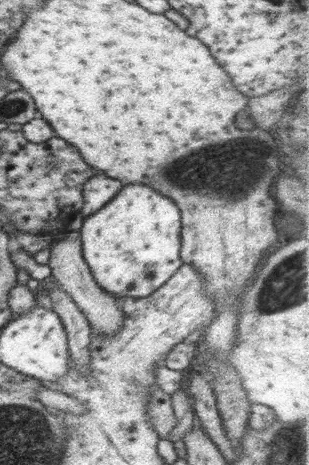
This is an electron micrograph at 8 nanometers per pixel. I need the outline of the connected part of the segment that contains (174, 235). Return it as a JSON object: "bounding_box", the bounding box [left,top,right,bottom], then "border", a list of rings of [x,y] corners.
{"bounding_box":[81,184,182,298],"border":[[[126,184],[110,202],[83,220],[81,251],[94,280],[118,297],[144,298],[158,290],[182,265],[180,210],[172,200],[140,184]]]}

